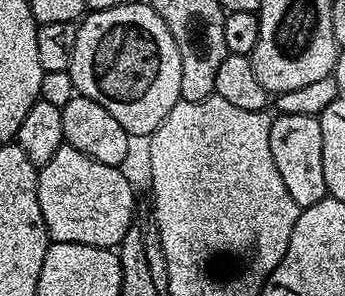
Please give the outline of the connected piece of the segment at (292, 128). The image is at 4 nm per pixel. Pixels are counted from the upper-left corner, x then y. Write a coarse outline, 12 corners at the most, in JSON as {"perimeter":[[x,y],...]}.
{"perimeter":[[273,116],[270,155],[300,210],[328,196],[319,117]]}

